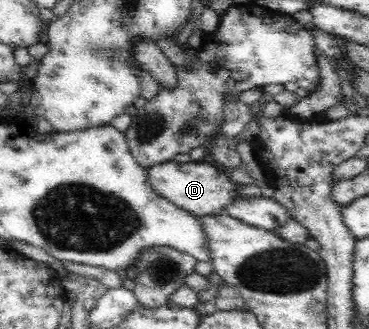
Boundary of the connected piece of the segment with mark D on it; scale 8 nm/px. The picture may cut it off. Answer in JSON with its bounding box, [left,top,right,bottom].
[145,160,242,218]

